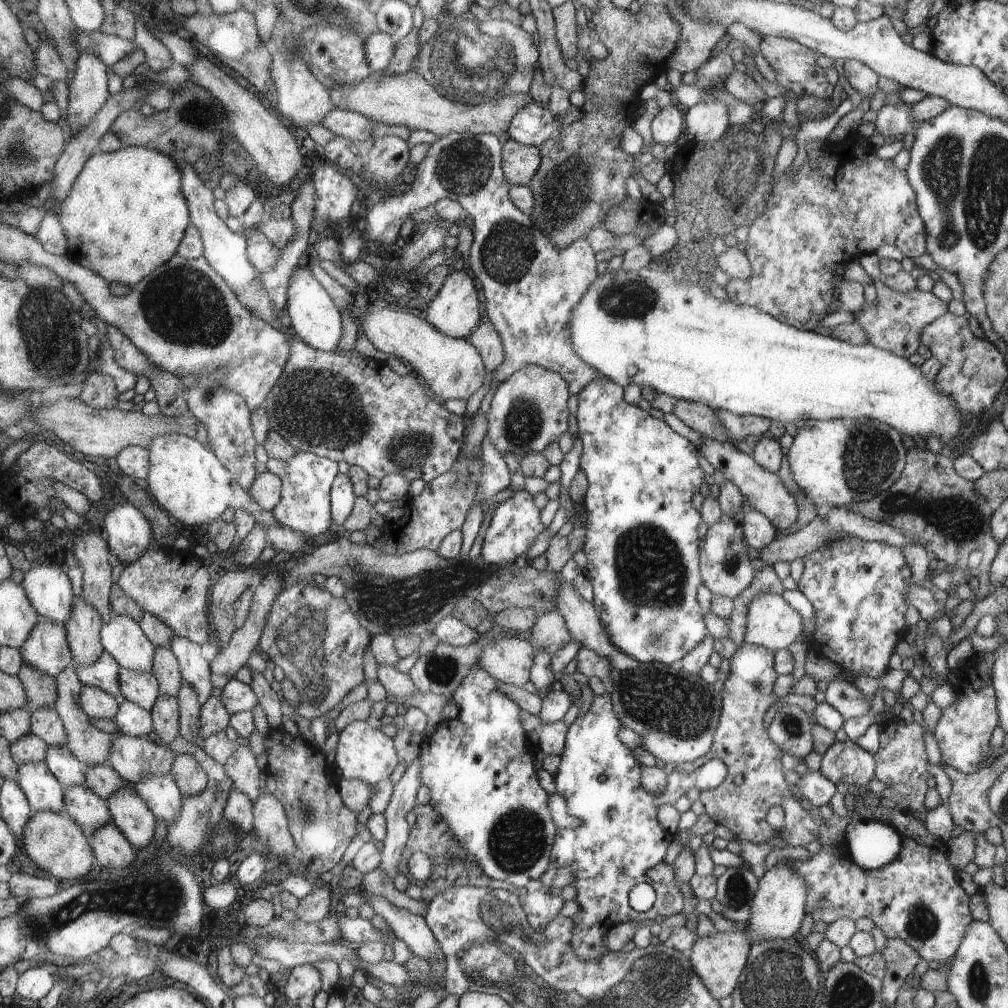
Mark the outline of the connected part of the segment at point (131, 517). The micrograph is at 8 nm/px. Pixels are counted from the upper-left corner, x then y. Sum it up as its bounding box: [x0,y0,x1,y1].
[100,500,152,566]

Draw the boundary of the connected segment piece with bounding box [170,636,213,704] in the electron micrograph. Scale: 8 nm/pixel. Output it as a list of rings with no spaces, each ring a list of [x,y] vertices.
[[[174,636],[170,642],[172,654],[176,656],[181,670],[181,677],[184,683],[190,684],[200,704],[204,704],[212,697],[211,667],[200,653],[201,645],[191,640]]]

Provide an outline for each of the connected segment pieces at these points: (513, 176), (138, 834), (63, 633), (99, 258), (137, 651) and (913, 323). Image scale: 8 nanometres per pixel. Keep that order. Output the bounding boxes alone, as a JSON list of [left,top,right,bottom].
[[501,139,542,185],[107,788,155,850],[20,617,74,678],[58,146,192,288],[100,613,156,672],[853,280,949,359]]

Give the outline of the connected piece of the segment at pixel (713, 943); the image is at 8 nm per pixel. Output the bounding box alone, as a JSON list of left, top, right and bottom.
[689,931,752,1000]

